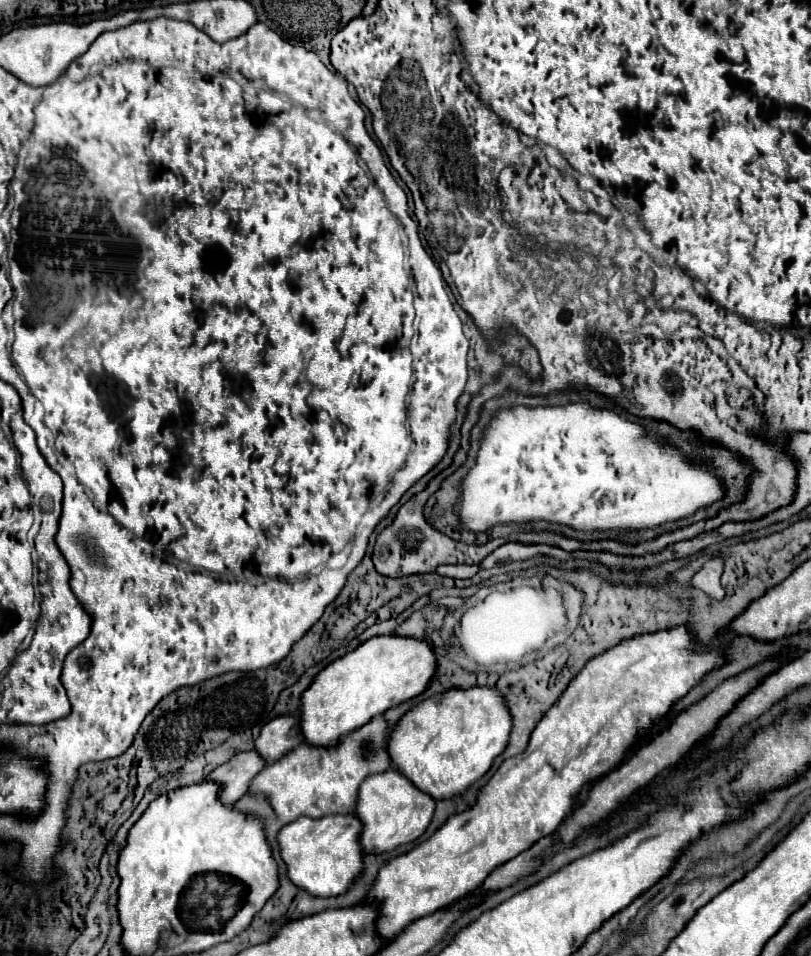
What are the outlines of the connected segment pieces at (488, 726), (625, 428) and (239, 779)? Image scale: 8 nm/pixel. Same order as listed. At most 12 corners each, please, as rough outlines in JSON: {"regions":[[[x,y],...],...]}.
{"regions":[[[488,686],[414,706],[388,752],[412,784],[464,794],[506,750],[512,716]],[[586,402],[502,410],[462,528],[652,528],[722,498]],[[258,750],[232,756],[208,778],[232,806],[248,792],[266,760]]]}

